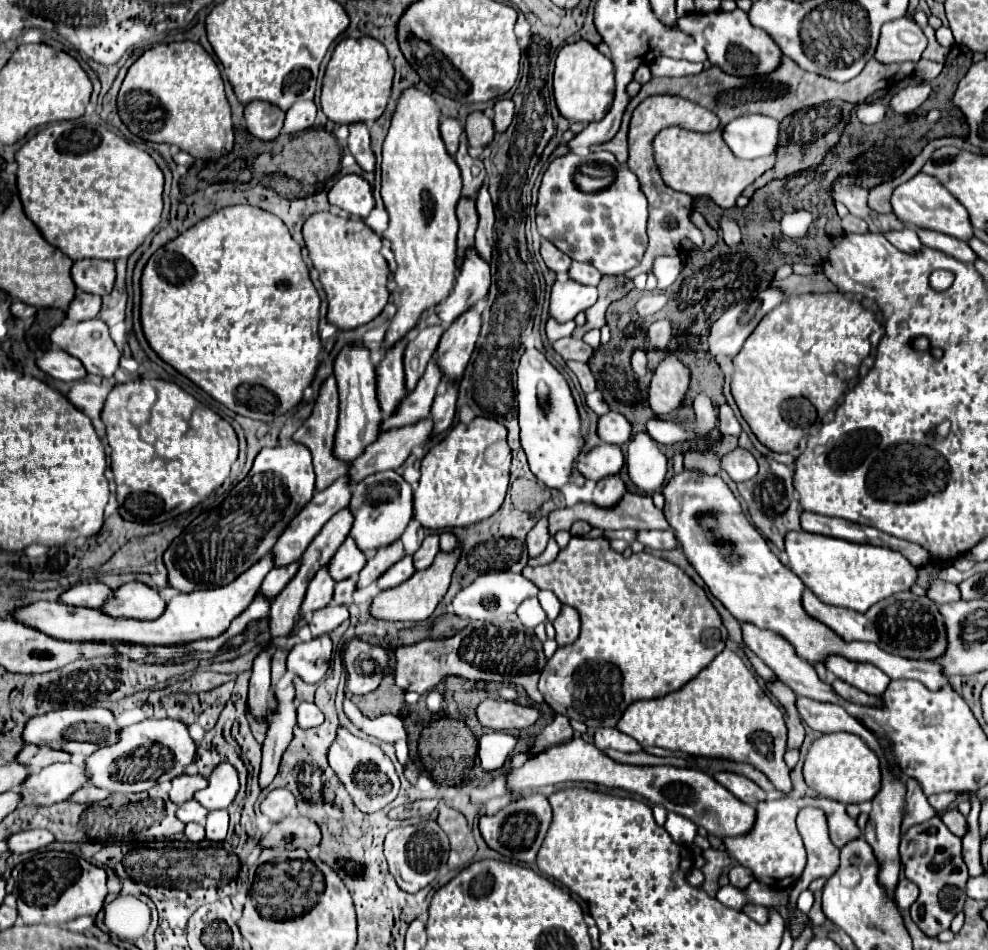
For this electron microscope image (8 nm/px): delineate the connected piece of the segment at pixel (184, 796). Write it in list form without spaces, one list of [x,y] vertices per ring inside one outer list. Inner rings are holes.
[[[182,774],[182,776],[176,776],[174,780],[172,780],[172,790],[170,790],[170,800],[174,802],[174,804],[184,804],[184,802],[188,802],[188,800],[192,800],[192,796],[194,796],[194,792],[196,790],[202,790],[202,788],[206,788],[206,778],[204,776],[200,776],[200,774],[196,774],[196,776],[188,776],[188,774]]]

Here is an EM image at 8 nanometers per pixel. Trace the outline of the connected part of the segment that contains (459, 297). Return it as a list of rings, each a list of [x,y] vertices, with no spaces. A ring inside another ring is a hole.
[[[468,250],[450,296],[436,306],[442,326],[448,328],[460,314],[464,314],[464,310],[470,310],[484,300],[488,296],[490,282],[490,266],[476,254],[476,250]]]

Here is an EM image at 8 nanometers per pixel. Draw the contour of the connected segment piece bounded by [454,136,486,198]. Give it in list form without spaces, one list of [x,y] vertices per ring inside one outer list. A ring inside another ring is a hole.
[[[466,136],[460,138],[460,148],[454,156],[458,168],[462,170],[462,180],[464,180],[464,188],[462,188],[462,196],[466,198],[476,198],[480,186],[486,180],[486,170],[484,164],[478,158],[470,158],[468,156],[468,142]]]

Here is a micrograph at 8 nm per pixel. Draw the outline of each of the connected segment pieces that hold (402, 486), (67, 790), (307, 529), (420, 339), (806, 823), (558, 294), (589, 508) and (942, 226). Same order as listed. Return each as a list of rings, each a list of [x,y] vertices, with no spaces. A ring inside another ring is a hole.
[[[394,470],[378,472],[364,478],[356,486],[352,486],[352,502],[348,510],[352,510],[354,524],[348,536],[354,538],[356,546],[360,546],[360,550],[364,552],[372,552],[380,546],[396,542],[412,518],[412,498],[414,496],[410,484]]]
[[[52,764],[42,768],[38,774],[30,774],[20,788],[22,804],[48,806],[66,800],[86,782],[84,766],[80,764]]]
[[[348,474],[338,478],[332,486],[328,486],[322,492],[316,492],[312,496],[312,502],[308,502],[308,506],[304,506],[304,510],[300,510],[300,514],[296,514],[296,518],[292,518],[292,522],[288,524],[288,530],[284,530],[284,534],[278,538],[276,546],[272,548],[272,554],[276,554],[276,566],[288,566],[288,562],[296,562],[304,550],[308,548],[308,544],[314,540],[314,536],[320,532],[320,528],[342,508],[346,508],[350,502],[350,486],[348,486]]]
[[[426,326],[420,328],[408,342],[404,352],[404,372],[406,372],[406,390],[412,392],[420,380],[420,376],[426,370],[426,364],[430,362],[432,354],[438,348],[440,336],[444,328],[442,326]],[[422,370],[422,374],[420,374]]]
[[[804,808],[798,814],[798,832],[804,840],[808,862],[804,874],[788,890],[790,904],[796,904],[800,892],[808,888],[814,878],[828,878],[838,868],[840,850],[828,838],[827,818],[818,808]]]
[[[568,278],[566,282],[556,280],[550,296],[550,314],[560,320],[572,320],[580,310],[590,308],[598,300],[596,286],[580,286]]]
[[[626,492],[624,498],[620,500],[620,504],[610,508],[610,510],[598,508],[594,504],[578,502],[574,506],[570,506],[570,508],[562,508],[562,510],[550,512],[550,516],[548,516],[548,532],[550,532],[550,536],[554,536],[558,530],[570,530],[572,522],[576,522],[576,520],[586,520],[594,528],[600,528],[600,530],[622,530],[622,528],[630,528],[630,530],[670,530],[668,520],[664,518],[662,510],[654,506],[652,498],[650,496],[632,494],[632,492]]]
[[[916,174],[912,180],[898,186],[892,194],[892,210],[894,210],[896,218],[906,226],[912,226],[912,228],[918,228],[918,230],[942,232],[942,234],[954,236],[954,238],[964,240],[964,242],[968,242],[972,238],[972,226],[970,226],[970,220],[968,220],[968,212],[932,176]]]

